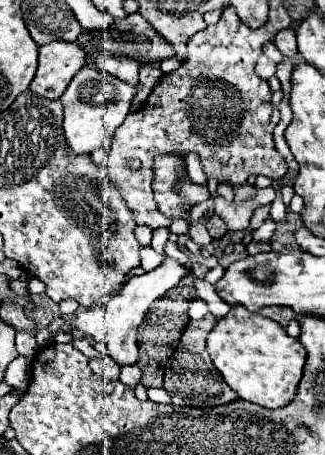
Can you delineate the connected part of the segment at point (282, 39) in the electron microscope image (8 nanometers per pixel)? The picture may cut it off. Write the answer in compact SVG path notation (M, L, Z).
M285 28L281 30L277 36L275 36L275 46L279 48L279 52L283 56L293 56L297 54L297 38L295 38L295 32L291 28Z

